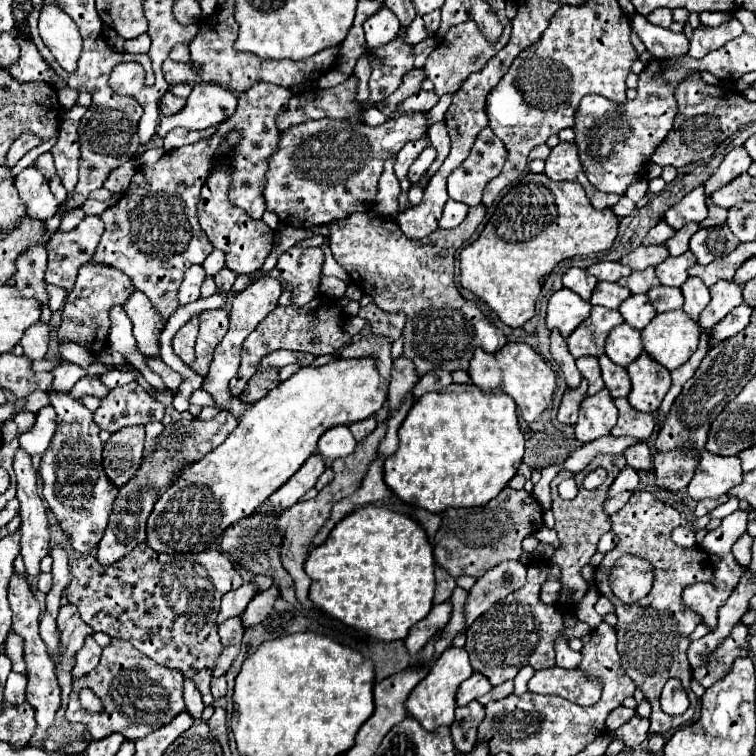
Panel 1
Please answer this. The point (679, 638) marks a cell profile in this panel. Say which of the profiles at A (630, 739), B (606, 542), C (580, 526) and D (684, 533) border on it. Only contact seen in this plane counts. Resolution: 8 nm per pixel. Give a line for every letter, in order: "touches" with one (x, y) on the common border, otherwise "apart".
A: touches (649, 725)
B: touches (616, 544)
C: touches (611, 522)
D: touches (675, 542)

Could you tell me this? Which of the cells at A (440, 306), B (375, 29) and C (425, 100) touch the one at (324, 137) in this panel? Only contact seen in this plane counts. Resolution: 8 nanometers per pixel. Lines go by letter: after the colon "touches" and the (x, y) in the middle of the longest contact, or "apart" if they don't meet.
A: touches (349, 215)
B: apart
C: touches (409, 113)

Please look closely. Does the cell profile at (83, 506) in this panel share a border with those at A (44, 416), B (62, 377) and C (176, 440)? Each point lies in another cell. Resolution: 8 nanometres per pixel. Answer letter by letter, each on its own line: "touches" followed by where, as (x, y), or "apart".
A: touches (55, 428)
B: touches (59, 391)
C: touches (108, 518)

